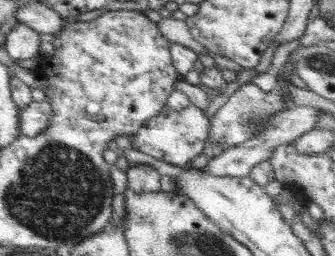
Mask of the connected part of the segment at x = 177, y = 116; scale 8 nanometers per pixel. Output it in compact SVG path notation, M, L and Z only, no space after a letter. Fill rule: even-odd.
M192 104L184 111L172 111L169 106L163 109L163 112L154 117L145 125L136 135L132 135L132 143L136 150L143 151L148 155L154 156L159 160L167 161L172 165L184 166L188 163L192 163L196 157L200 157L202 150L204 149L204 142L210 136L211 122L206 116L206 112L200 109L200 106Z

